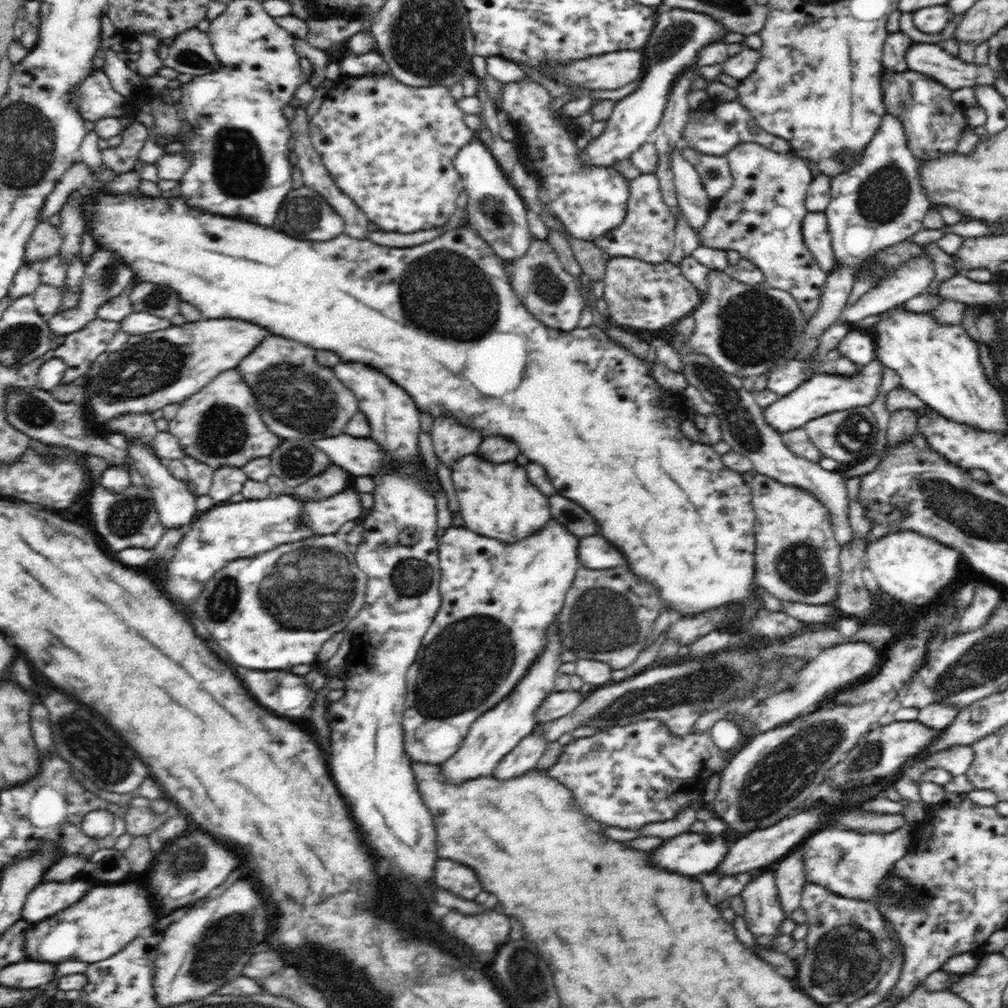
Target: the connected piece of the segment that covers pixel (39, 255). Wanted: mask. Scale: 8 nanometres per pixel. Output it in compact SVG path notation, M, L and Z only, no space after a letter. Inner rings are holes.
M48 221L39 222L26 244L24 263L38 264L44 259L58 255L60 246L62 246L62 235L58 227Z

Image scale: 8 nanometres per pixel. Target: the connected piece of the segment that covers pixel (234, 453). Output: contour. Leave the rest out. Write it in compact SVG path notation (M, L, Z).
M238 367L217 374L204 388L179 403L178 414L169 420L167 430L178 438L184 456L188 455L210 466L213 471L223 466L243 467L253 458L269 457L280 444L280 438L264 424L258 404L254 402L252 389L244 382Z

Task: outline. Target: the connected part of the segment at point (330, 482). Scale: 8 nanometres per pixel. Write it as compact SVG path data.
M332 463L330 468L326 468L318 476L310 478L308 482L300 484L298 488L291 489L290 494L305 503L324 500L324 498L330 498L330 496L342 492L342 489L347 486L346 482L348 482L348 471Z

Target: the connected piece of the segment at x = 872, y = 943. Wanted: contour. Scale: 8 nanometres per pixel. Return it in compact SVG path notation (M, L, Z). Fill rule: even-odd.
M810 881L804 884L801 907L806 913L805 922L808 923L808 934L805 938L807 949L797 964L798 980L800 980L802 990L822 1004L844 1002L850 1006L876 989L882 976L888 972L895 954L894 940L890 938L890 932L886 931L888 925L884 923L885 917L878 907L870 900L836 895L827 888Z

